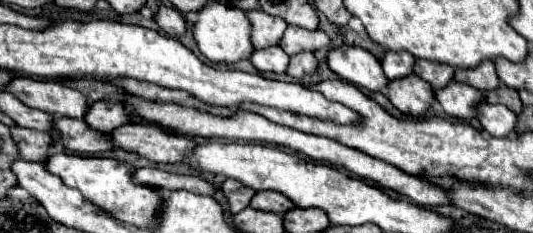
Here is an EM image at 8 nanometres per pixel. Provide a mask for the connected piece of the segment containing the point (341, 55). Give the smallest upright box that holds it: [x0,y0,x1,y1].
[328,46,388,92]

